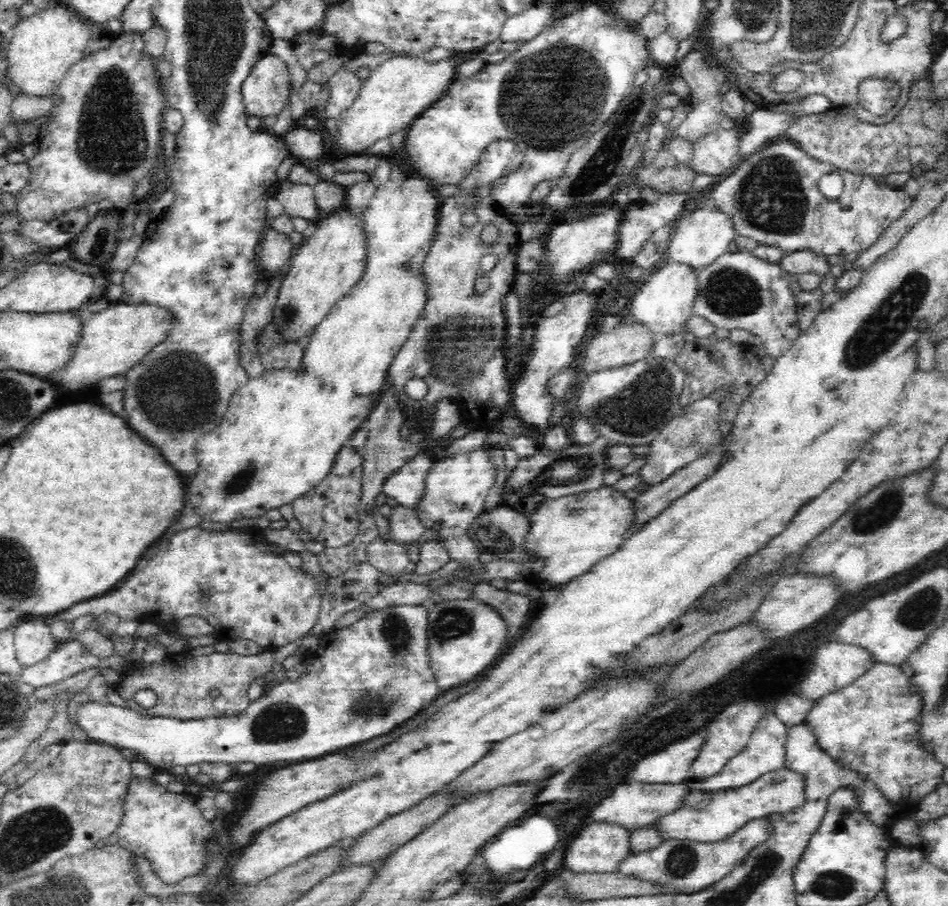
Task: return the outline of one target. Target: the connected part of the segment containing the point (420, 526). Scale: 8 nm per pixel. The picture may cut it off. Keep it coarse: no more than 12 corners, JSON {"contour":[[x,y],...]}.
{"contour":[[398,505],[389,517],[400,542],[420,540],[425,524],[416,509]]}

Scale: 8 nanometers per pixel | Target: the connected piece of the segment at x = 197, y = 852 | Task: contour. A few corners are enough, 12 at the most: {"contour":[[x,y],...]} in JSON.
{"contour":[[132,775],[118,843],[166,883],[214,834],[195,790]]}

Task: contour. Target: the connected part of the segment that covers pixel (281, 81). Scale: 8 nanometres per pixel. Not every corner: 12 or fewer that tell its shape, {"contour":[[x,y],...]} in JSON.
{"contour":[[278,55],[258,58],[241,85],[246,114],[279,114],[290,84]]}

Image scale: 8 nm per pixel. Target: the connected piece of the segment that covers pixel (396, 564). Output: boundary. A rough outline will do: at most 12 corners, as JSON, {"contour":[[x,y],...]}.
{"contour":[[375,540],[369,564],[395,578],[412,570],[407,552],[395,541]]}

